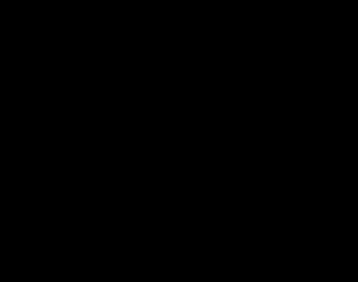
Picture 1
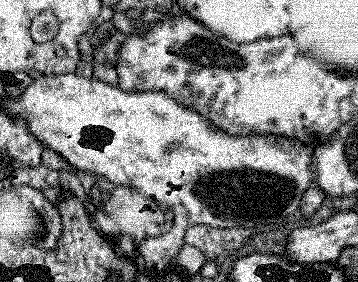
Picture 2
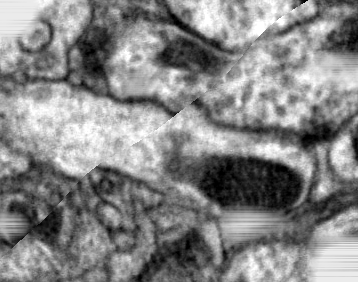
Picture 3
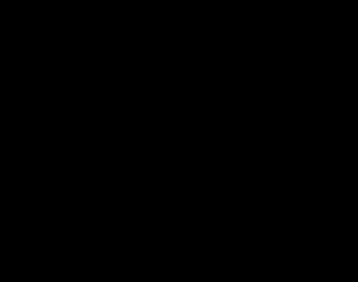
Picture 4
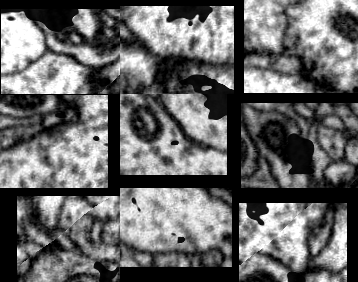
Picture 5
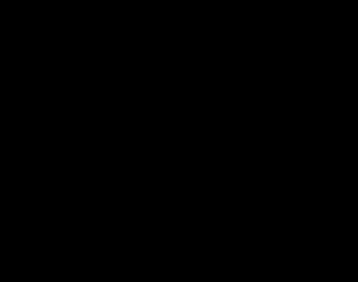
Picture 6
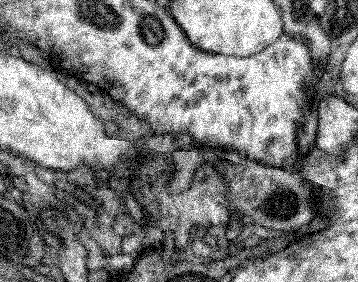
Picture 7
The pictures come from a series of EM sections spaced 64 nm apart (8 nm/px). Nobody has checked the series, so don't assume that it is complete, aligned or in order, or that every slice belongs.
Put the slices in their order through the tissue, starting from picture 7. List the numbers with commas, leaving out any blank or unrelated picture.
7, 5, 3, 2

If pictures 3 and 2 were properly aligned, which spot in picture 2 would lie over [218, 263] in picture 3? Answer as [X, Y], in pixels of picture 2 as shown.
[209, 270]

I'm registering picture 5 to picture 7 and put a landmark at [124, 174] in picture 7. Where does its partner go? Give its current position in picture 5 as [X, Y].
[217, 253]

